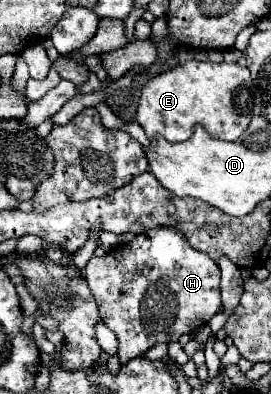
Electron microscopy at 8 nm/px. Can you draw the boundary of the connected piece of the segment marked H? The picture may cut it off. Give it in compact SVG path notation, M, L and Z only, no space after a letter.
M152 228L138 234L130 244L122 244L120 250L110 250L102 258L90 258L84 268L90 290L96 296L96 304L104 324L118 336L118 358L124 366L130 358L144 356L158 342L176 342L186 332L196 332L202 324L218 312L220 300L220 268L214 260L202 252L196 252L180 230Z

